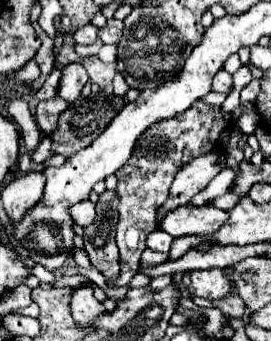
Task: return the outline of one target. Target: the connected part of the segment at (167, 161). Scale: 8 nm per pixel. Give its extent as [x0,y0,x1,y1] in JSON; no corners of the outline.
[115,101,231,285]

